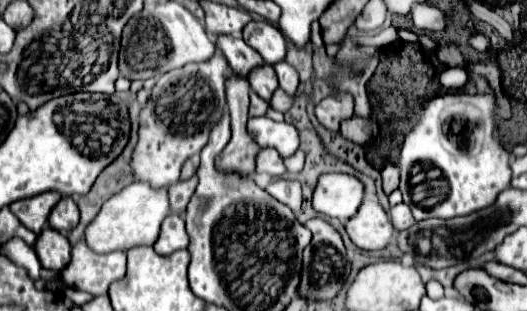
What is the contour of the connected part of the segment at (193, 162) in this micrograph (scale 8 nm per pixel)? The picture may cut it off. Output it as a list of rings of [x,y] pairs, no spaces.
[[[199,154],[191,156],[191,158],[183,164],[183,170],[181,170],[181,180],[187,180],[189,176],[193,176],[193,174],[197,172],[197,168],[199,168]]]

